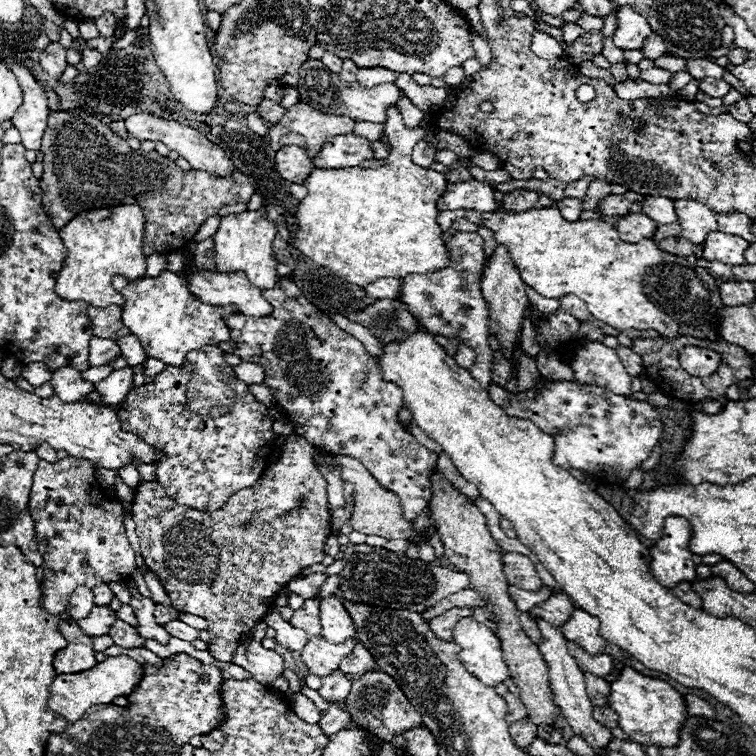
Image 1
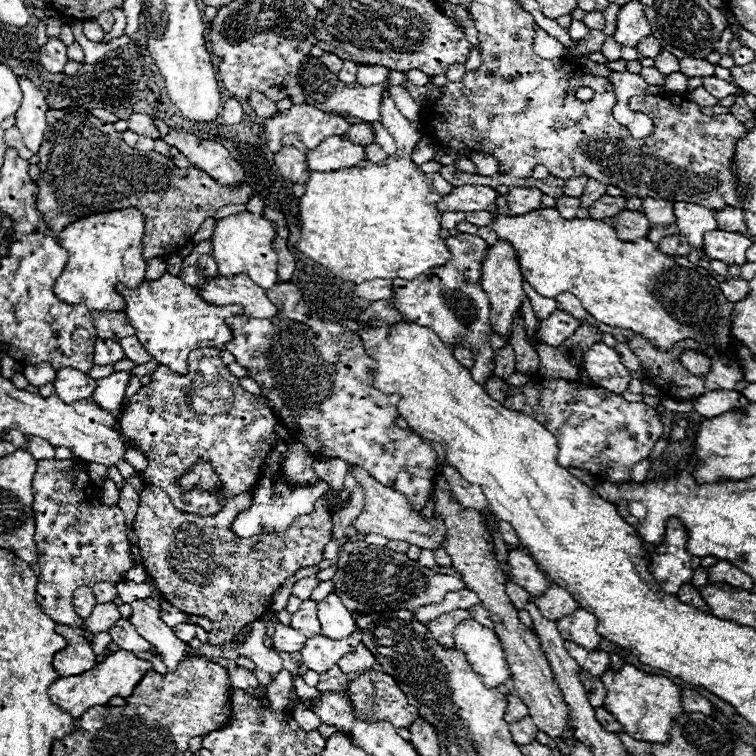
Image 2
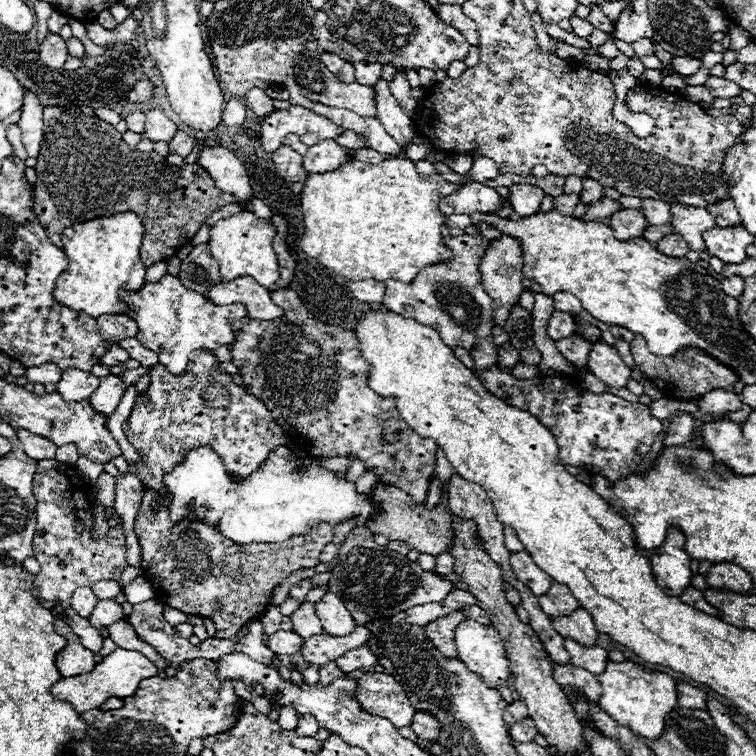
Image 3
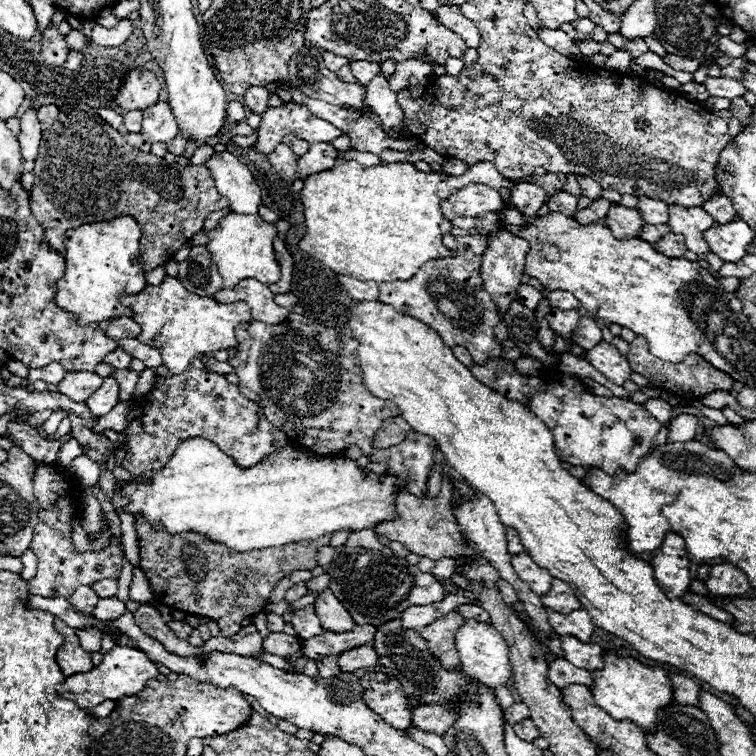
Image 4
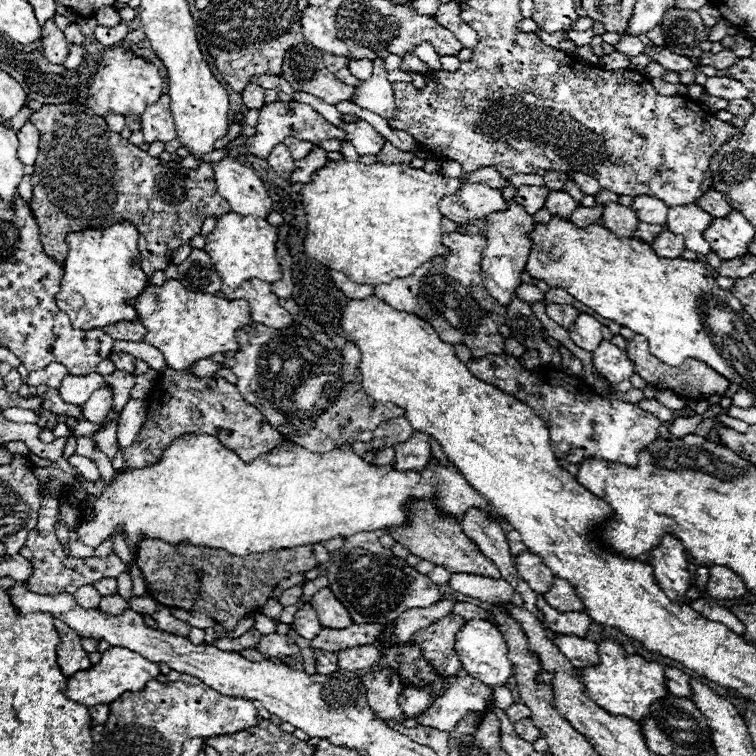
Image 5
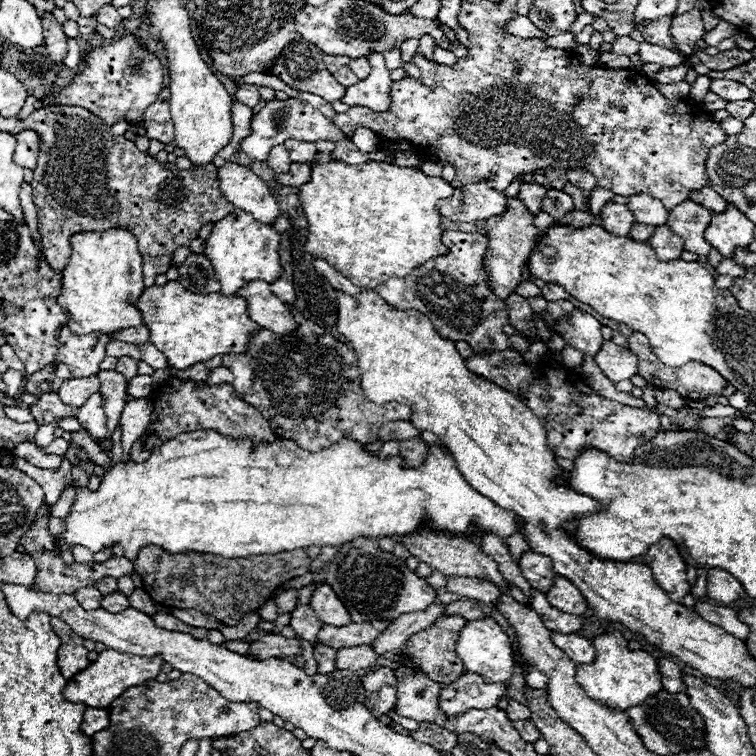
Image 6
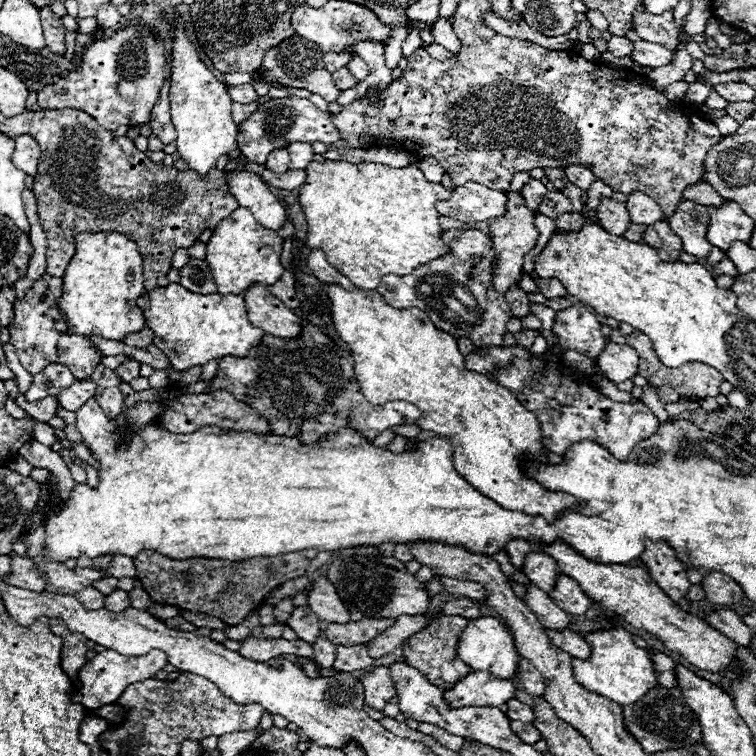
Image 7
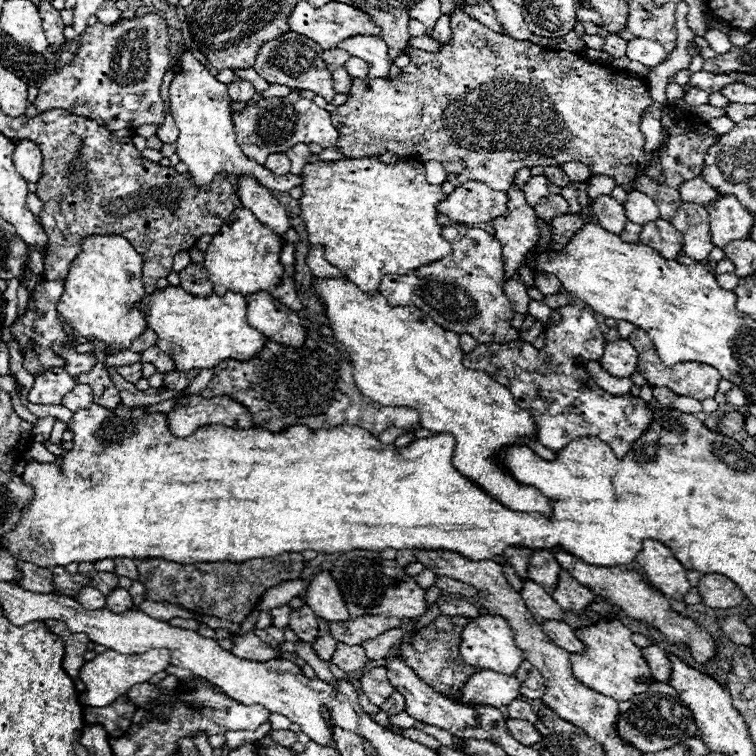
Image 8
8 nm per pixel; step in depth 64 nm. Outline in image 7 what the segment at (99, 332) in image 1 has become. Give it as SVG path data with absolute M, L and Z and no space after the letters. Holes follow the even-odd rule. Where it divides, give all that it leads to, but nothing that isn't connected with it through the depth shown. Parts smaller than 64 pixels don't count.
M142 328L140 332L126 336L124 338L124 344L134 346L134 348L146 348L146 346L152 344L152 340L154 340L154 334L150 332L150 328Z

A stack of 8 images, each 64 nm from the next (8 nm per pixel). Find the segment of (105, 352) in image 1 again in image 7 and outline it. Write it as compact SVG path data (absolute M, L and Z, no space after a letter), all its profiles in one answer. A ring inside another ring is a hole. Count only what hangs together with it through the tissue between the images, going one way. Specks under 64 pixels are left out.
M126 360L124 364L120 364L116 370L114 370L124 382L132 382L134 378L140 376L140 364L136 360Z

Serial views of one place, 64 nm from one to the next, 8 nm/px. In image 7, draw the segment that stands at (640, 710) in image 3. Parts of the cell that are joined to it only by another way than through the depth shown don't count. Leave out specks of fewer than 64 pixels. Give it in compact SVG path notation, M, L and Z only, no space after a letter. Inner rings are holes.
M622 626L584 634L584 640L590 644L592 652L586 660L572 658L572 668L574 668L576 682L582 684L586 690L606 696L614 700L616 704L624 706L624 704L632 704L640 700L648 690L658 686L658 678L652 668L652 660L648 652L644 648L634 646L632 634L624 630Z

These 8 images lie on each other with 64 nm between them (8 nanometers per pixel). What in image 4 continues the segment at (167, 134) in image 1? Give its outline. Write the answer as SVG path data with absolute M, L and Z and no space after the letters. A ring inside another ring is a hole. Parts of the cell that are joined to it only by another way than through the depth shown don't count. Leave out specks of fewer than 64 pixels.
M132 110L124 116L124 126L128 132L140 132L140 124L142 124L142 112L140 110ZM218 152L206 162L206 166L212 172L218 194L228 198L234 212L258 216L258 208L262 204L262 190L248 166L244 166L230 152Z

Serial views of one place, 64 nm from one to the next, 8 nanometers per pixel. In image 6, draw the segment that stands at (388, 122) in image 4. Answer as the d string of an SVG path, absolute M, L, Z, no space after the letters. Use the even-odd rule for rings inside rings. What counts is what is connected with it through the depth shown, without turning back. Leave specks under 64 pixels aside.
M370 52L366 56L370 60L370 76L360 80L354 88L346 88L346 96L342 102L348 106L366 106L376 112L386 112L390 108L390 70L384 64L384 56L380 52Z

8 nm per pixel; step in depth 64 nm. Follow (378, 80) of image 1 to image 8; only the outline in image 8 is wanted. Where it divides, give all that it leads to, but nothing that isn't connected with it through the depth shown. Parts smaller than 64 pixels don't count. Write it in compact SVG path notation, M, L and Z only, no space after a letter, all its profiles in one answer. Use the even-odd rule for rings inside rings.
M350 58L344 64L344 68L346 68L346 72L350 72L350 76L356 76L356 78L366 78L368 76L368 64L362 58Z

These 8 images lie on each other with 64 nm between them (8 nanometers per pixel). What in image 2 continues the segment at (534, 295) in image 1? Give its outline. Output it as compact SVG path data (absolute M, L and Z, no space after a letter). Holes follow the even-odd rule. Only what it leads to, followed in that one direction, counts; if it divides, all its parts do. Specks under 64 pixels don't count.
M526 281L523 283L523 289L532 304L535 316L536 314L542 314L542 312L544 312L544 308L546 308L546 310L548 310L548 308L554 308L554 310L556 310L557 306L554 298L546 298L541 296Z

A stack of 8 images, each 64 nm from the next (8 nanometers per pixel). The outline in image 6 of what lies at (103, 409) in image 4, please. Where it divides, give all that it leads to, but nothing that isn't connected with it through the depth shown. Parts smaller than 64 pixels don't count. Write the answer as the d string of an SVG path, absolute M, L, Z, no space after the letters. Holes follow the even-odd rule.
M98 392L86 400L86 404L78 410L76 418L96 444L100 444L100 442L104 442L108 438L106 416L102 412L102 396Z

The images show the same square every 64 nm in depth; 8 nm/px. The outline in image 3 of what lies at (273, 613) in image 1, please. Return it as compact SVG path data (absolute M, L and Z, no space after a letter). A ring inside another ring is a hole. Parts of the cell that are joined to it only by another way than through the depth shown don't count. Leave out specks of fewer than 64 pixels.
M280 630L280 632L274 632L274 634L268 636L266 646L278 656L282 656L282 654L290 656L290 654L296 654L302 648L302 642L304 642L304 638L298 636L296 632Z

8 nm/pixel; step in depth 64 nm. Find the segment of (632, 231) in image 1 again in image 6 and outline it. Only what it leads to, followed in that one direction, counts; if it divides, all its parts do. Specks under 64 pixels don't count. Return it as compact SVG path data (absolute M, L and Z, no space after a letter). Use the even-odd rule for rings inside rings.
M606 202L600 210L600 224L602 228L606 228L610 234L616 236L628 236L632 226L634 226L634 216L628 210L628 206L624 204L616 204L616 202Z

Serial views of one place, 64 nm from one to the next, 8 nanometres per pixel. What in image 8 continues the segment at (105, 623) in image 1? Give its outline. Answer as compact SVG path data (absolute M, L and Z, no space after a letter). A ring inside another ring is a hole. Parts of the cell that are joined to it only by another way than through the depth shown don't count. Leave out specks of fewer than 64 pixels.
M114 588L114 592L110 592L106 596L106 608L112 610L114 614L122 614L122 612L128 612L134 608L132 604L132 596L128 590L124 588Z

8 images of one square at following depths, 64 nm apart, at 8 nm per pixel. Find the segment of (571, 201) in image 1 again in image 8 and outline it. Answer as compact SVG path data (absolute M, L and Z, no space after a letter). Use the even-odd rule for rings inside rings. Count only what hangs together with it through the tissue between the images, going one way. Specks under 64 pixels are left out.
M548 194L546 198L542 198L536 206L534 212L538 218L542 220L552 220L554 216L562 216L562 214L570 214L570 206L568 202L560 196L560 194Z

